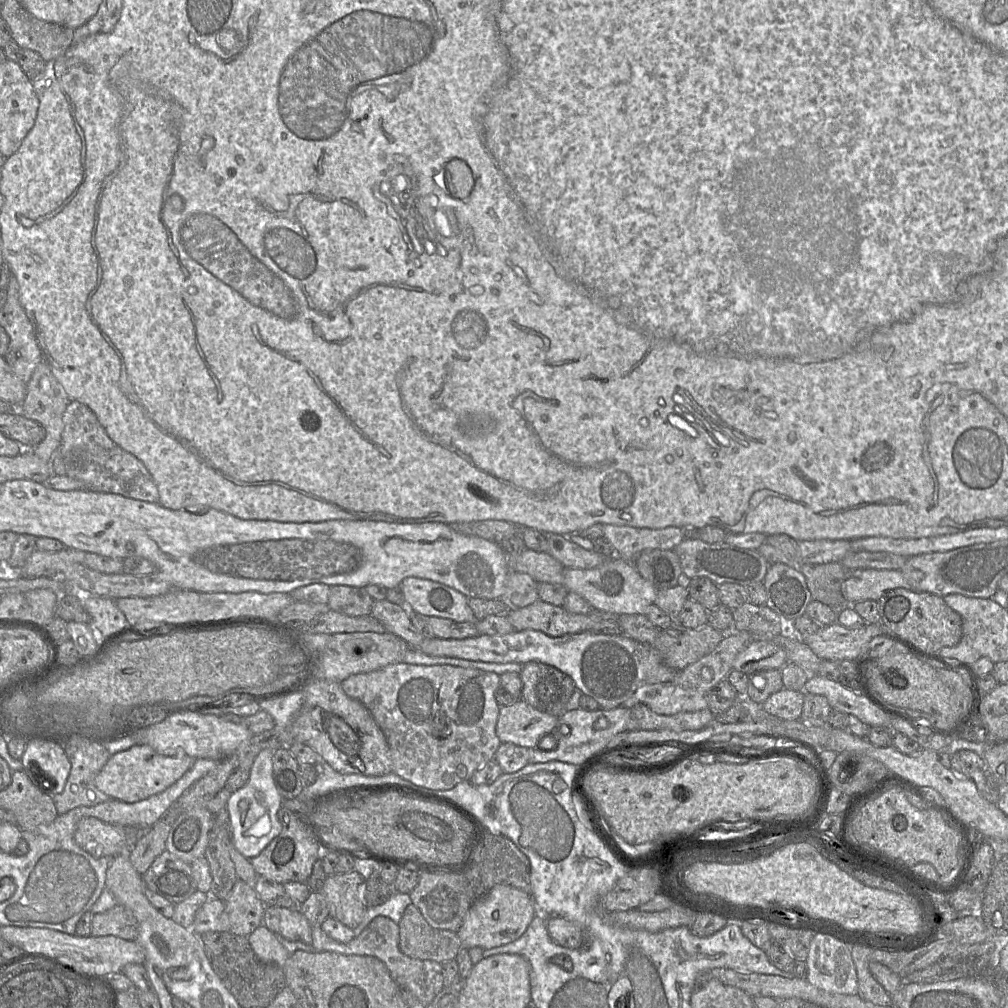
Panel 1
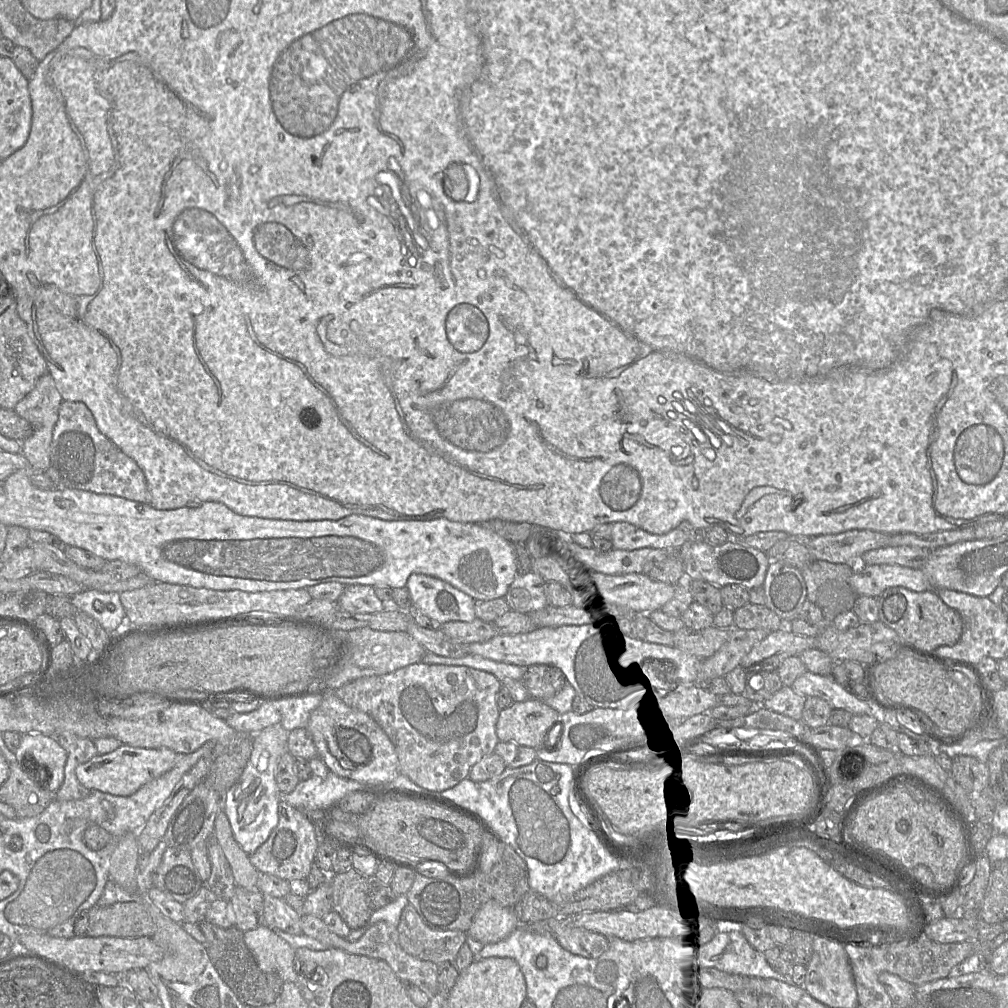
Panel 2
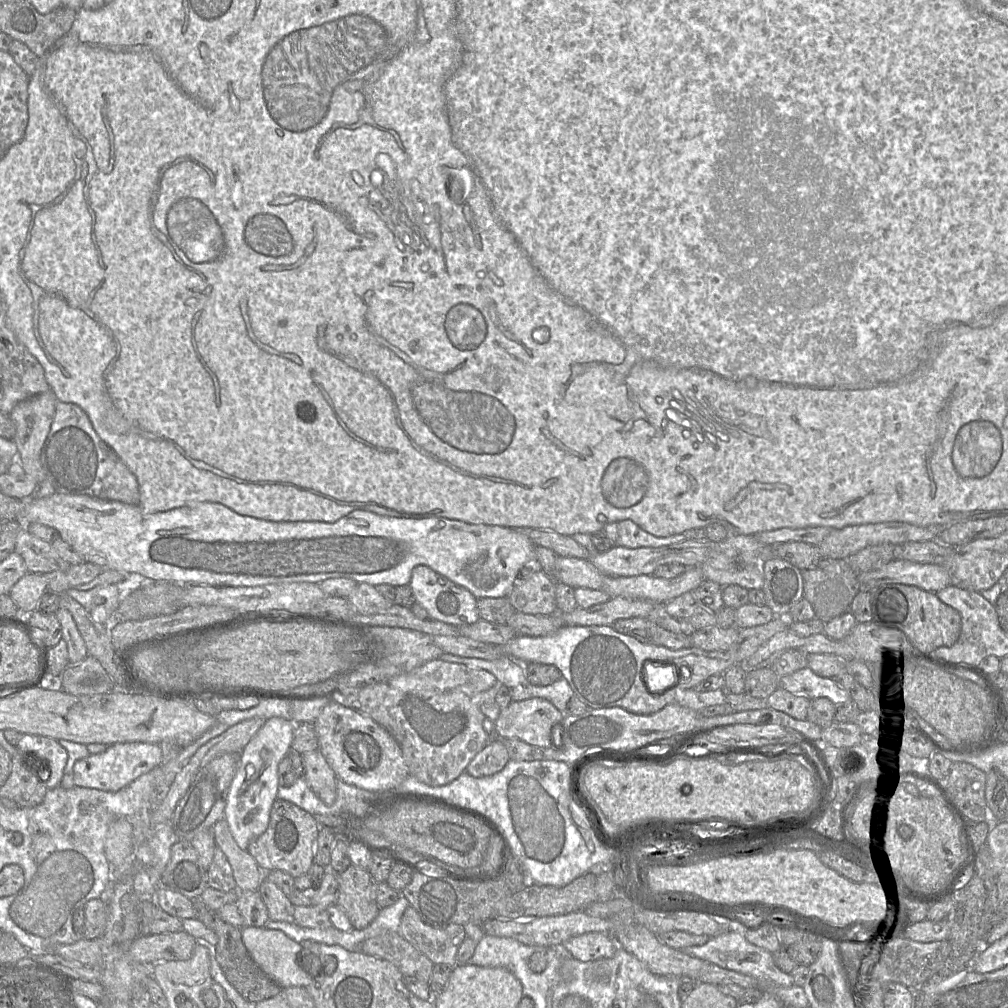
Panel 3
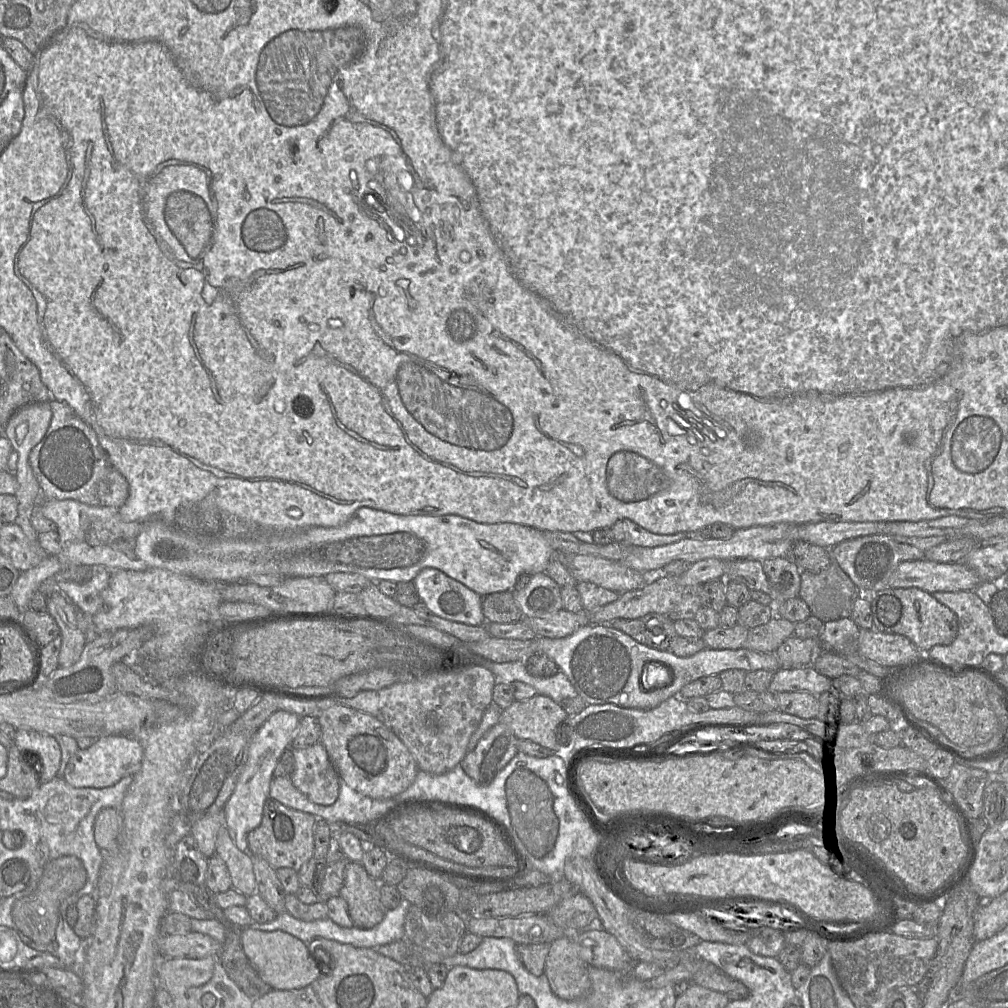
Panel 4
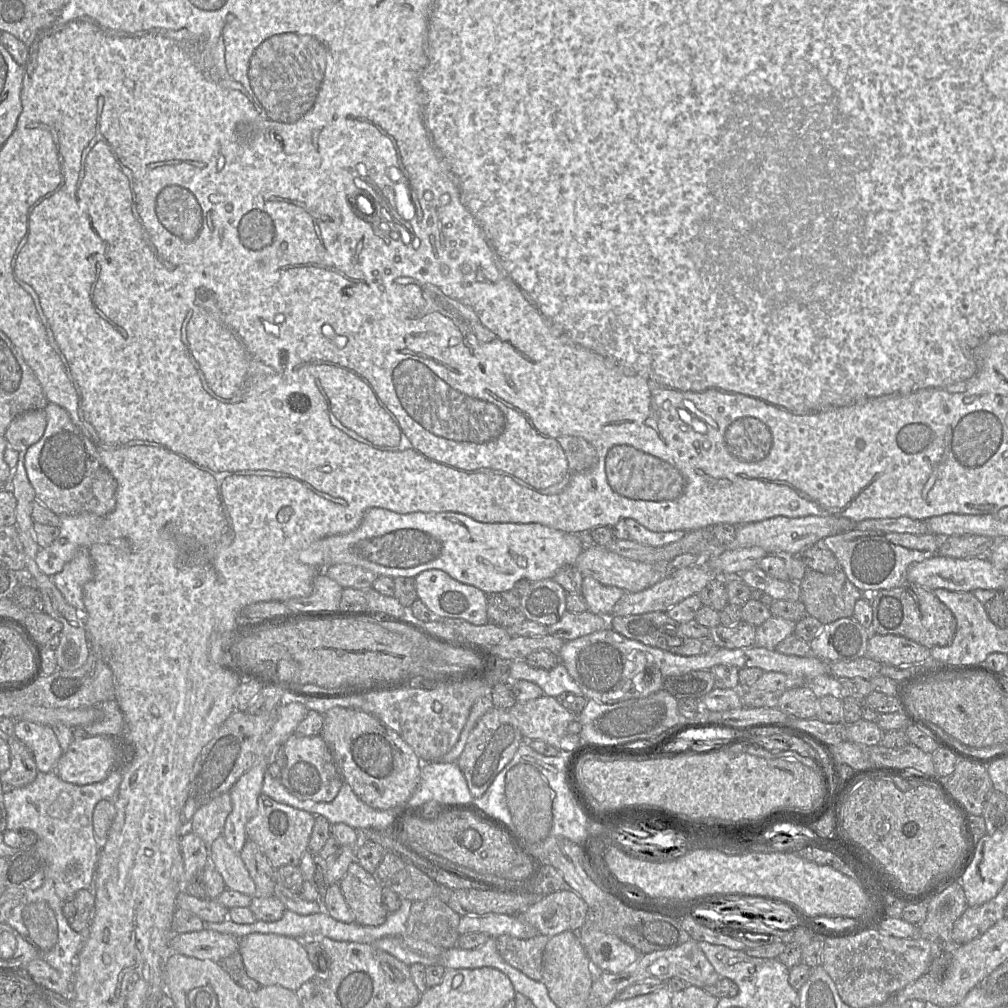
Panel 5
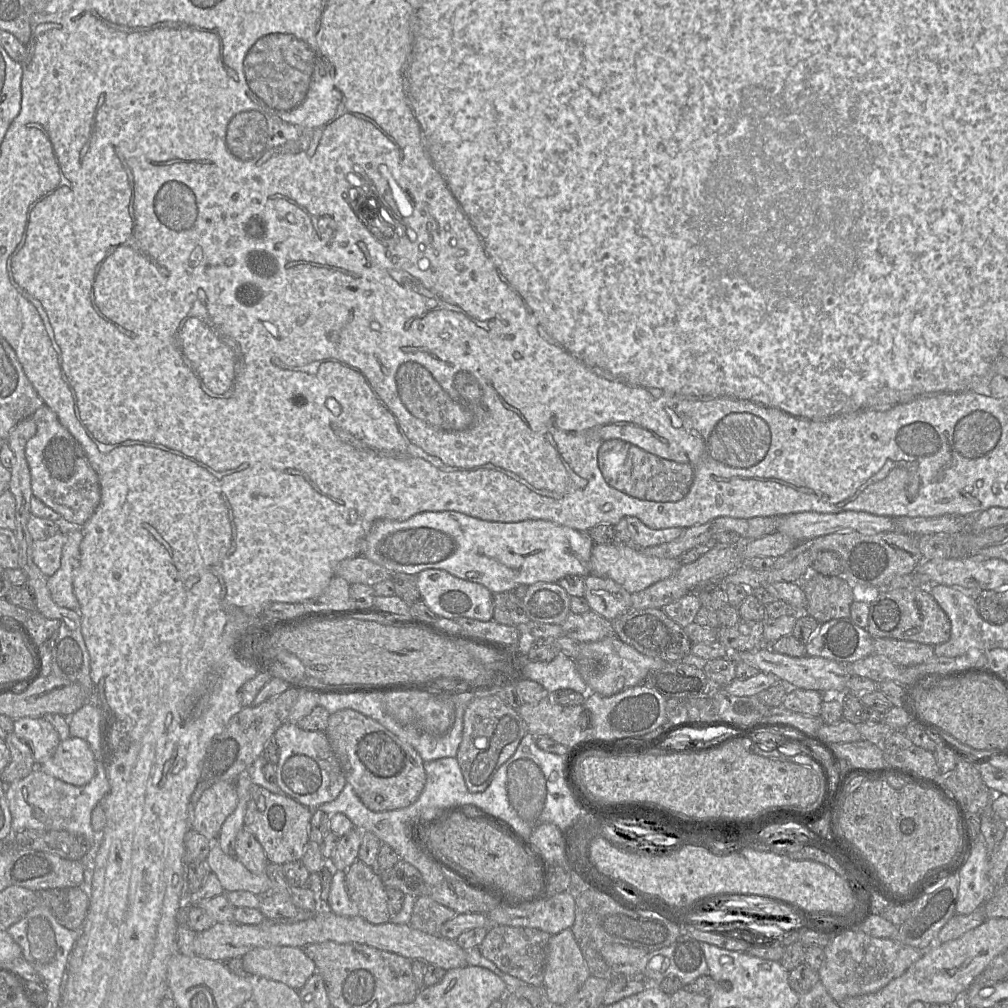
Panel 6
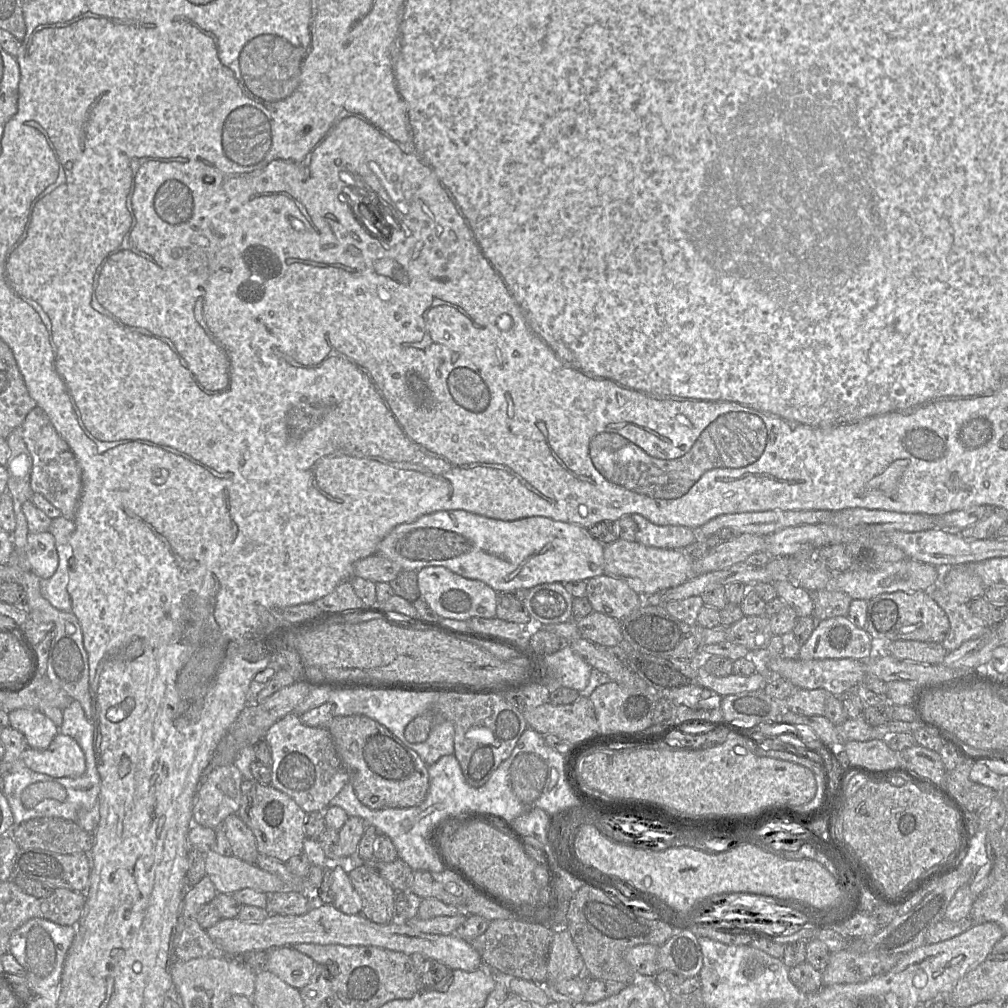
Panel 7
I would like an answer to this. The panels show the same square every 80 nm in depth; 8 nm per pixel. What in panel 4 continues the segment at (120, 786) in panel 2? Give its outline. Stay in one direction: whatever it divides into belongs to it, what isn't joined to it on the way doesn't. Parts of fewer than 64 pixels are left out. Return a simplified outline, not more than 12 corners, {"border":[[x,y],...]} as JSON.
{"border":[[130,735],[96,739],[69,759],[63,779],[105,788],[141,767]]}

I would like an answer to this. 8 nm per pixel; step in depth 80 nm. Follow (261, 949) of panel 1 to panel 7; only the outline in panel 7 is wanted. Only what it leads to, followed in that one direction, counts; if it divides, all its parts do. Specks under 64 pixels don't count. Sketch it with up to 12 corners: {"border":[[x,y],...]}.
{"border":[[294,947],[269,951],[264,969],[300,990],[311,957]]}

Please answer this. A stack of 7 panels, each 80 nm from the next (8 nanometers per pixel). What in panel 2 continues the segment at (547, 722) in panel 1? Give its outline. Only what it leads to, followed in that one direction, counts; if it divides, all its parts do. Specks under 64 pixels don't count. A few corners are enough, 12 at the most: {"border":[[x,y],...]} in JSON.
{"border":[[528,698],[499,711],[499,741],[533,749],[555,742],[559,713]]}

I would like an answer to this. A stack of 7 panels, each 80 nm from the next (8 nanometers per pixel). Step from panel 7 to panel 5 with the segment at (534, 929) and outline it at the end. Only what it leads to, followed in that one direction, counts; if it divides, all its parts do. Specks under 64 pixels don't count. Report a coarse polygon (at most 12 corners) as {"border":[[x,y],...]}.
{"border":[[501,935],[497,951],[507,964],[542,981],[548,936],[530,939]]}

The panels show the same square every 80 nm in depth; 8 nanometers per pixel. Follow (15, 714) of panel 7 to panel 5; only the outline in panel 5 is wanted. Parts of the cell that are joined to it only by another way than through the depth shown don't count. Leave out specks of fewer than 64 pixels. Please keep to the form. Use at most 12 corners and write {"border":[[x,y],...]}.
{"border":[[15,720],[14,736],[38,771],[54,771],[63,752],[51,726]]}

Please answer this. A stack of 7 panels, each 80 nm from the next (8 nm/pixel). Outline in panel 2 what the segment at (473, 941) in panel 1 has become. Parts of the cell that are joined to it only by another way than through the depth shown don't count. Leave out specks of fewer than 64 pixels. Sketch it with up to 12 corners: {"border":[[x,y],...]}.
{"border":[[489,900],[466,933],[483,944],[518,925],[513,907]]}

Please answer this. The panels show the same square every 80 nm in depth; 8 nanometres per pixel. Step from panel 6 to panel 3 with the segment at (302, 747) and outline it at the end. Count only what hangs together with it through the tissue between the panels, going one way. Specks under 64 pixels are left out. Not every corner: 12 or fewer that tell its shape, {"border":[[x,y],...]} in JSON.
{"border":[[319,749],[301,756],[303,776],[322,802],[336,799],[336,774]]}

